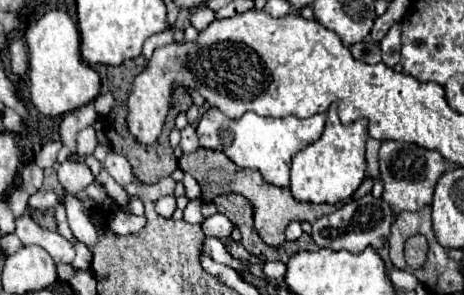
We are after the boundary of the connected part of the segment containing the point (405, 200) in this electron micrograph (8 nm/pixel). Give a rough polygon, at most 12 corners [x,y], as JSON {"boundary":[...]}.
{"boundary":[[386,140],[382,198],[398,214],[432,202],[436,150]]}

